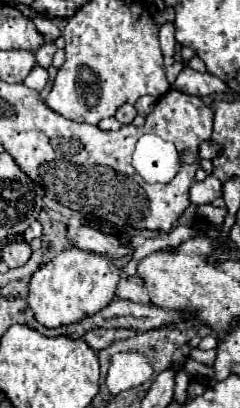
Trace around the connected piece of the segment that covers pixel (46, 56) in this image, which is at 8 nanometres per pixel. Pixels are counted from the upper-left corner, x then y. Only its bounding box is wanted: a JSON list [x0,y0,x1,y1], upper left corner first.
[36,44,56,68]

